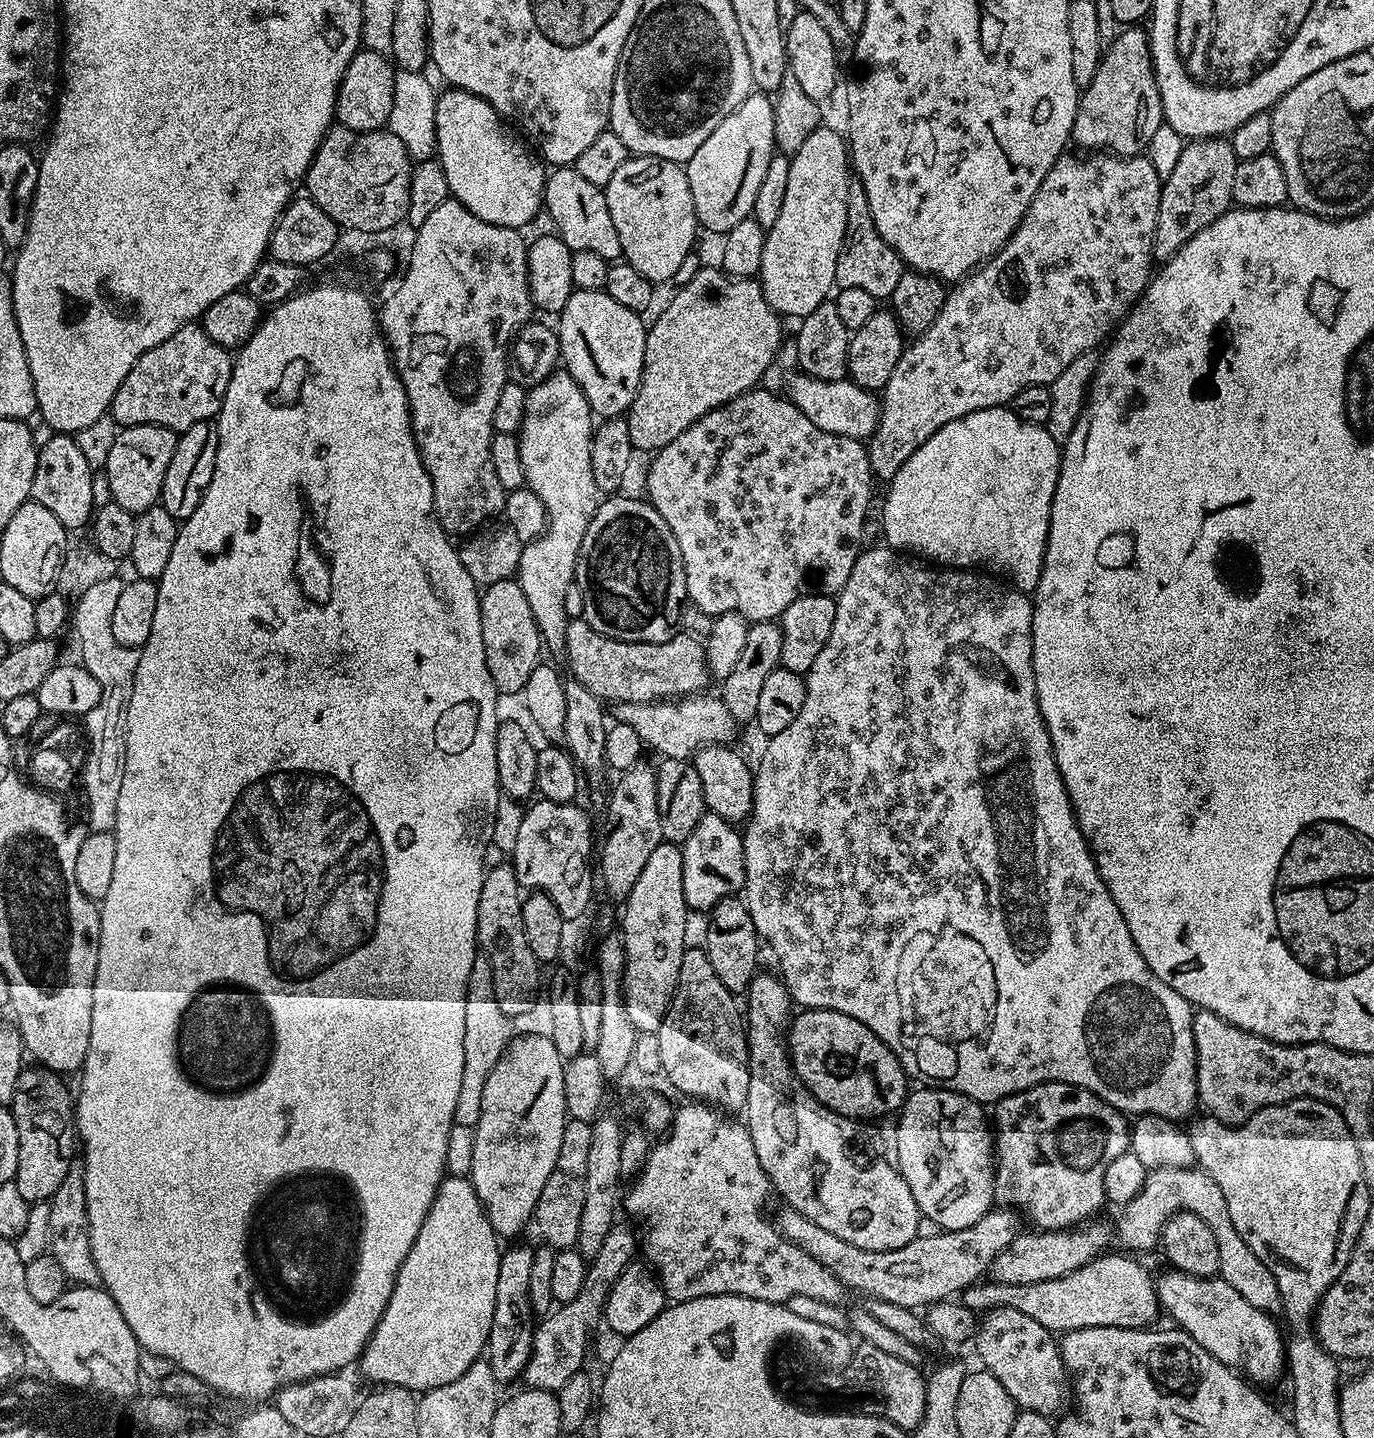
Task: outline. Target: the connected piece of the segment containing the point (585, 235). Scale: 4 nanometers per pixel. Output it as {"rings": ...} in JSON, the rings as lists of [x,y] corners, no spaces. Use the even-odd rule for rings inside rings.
{"rings":[[[560,166],[547,173],[544,182],[543,211],[552,219],[555,235],[566,242],[573,252],[594,250],[594,254],[602,254],[610,262],[621,259],[618,230],[614,230],[614,218],[610,218],[610,206],[606,206],[604,189],[594,186],[594,182],[586,182],[582,174],[574,166]]]}

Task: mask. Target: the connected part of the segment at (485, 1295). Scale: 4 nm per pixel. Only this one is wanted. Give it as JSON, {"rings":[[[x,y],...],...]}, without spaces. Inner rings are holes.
{"rings":[[[445,1175],[444,1179],[440,1181],[440,1187],[436,1190],[435,1198],[432,1199],[430,1210],[418,1230],[418,1238],[414,1238],[414,1246],[410,1246],[410,1254],[406,1254],[406,1258],[398,1270],[396,1285],[390,1294],[386,1310],[372,1331],[372,1337],[368,1339],[367,1346],[360,1354],[358,1368],[364,1371],[365,1378],[380,1380],[376,1382],[391,1382],[397,1388],[408,1388],[413,1394],[423,1394],[432,1388],[446,1386],[446,1382],[454,1382],[454,1378],[462,1378],[462,1374],[466,1374],[466,1370],[470,1370],[473,1362],[481,1359],[488,1342],[490,1326],[494,1318],[494,1290],[498,1287],[498,1266],[500,1265],[501,1251],[501,1241],[494,1229],[491,1228],[484,1207],[480,1203],[479,1196],[469,1177]]]}

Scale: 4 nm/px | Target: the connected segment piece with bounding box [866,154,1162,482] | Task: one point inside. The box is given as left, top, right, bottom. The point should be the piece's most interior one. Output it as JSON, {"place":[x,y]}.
{"place":[1075,266]}

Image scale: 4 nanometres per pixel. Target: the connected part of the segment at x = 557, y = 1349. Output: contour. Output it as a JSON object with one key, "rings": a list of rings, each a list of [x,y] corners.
{"rings":[[[623,1222],[617,1223],[606,1234],[598,1254],[587,1261],[586,1282],[582,1282],[582,1290],[578,1290],[578,1298],[553,1307],[543,1317],[544,1321],[536,1324],[536,1333],[532,1336],[532,1353],[530,1362],[524,1367],[523,1383],[530,1388],[559,1392],[576,1372],[585,1367],[584,1355],[588,1352],[588,1335],[596,1323],[601,1323],[604,1308],[611,1288],[618,1282],[619,1276],[637,1259],[638,1236],[631,1232]]]}

